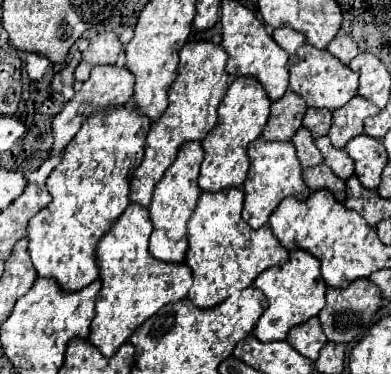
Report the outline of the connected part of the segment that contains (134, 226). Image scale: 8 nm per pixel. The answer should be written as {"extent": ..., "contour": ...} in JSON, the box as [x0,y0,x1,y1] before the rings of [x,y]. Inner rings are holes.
{"extent":[89,203,193,357],"contour":[[[131,203],[123,215],[113,223],[111,231],[99,241],[97,261],[99,261],[99,279],[101,293],[95,305],[95,319],[91,321],[89,341],[105,355],[111,357],[123,343],[129,341],[133,331],[157,313],[163,305],[181,301],[187,297],[189,287],[193,285],[191,269],[185,263],[167,263],[155,259],[147,245],[153,225],[149,219],[149,209],[137,203]]]}

